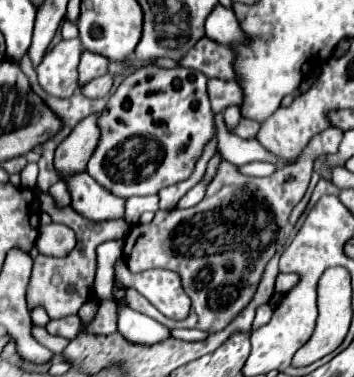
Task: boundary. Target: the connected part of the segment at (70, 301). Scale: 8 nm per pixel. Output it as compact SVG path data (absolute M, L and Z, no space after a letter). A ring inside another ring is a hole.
M47 192L39 196L43 212L47 212L53 222L69 226L77 234L77 244L75 248L61 258L55 256L45 256L39 254L33 262L33 274L27 286L27 308L35 310L37 306L45 308L49 318L65 318L71 314L77 314L79 308L93 298L93 288L95 288L95 272L97 272L97 246L107 240L117 240L125 238L125 222L123 220L113 220L113 222L91 222L85 220L81 214L73 212L71 206L67 208L55 208L53 200Z

